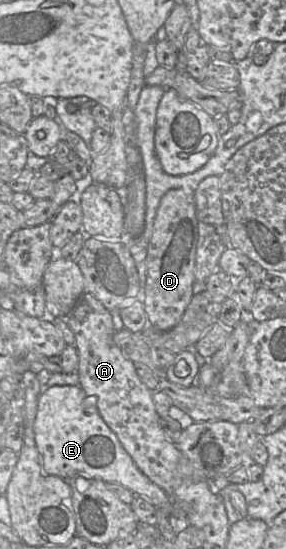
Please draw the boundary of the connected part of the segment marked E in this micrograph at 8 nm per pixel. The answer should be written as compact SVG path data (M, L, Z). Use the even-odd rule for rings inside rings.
M58 385L41 392L33 426L36 448L44 470L62 479L84 477L117 483L146 498L159 509L170 510L174 502L162 488L140 471L113 431L99 415L96 401L80 386Z

